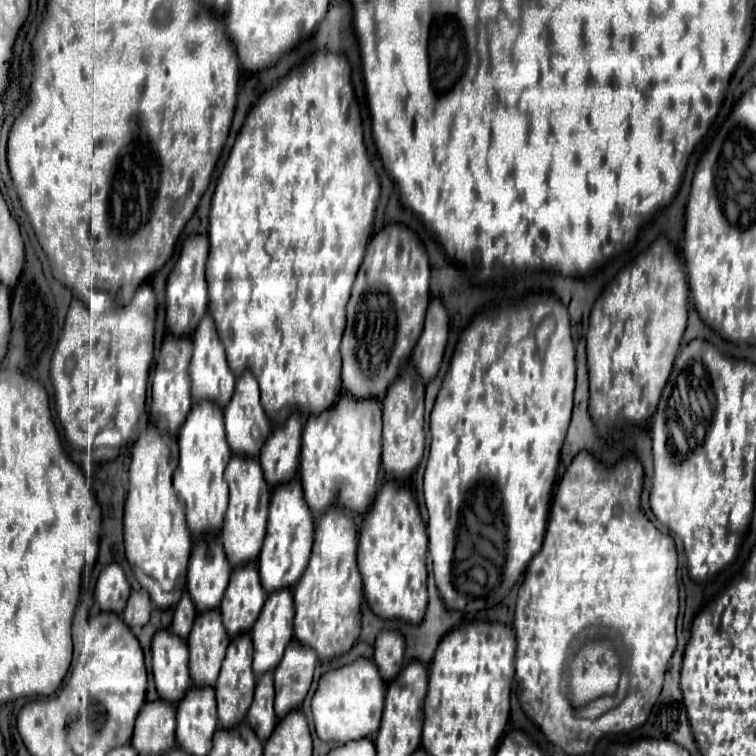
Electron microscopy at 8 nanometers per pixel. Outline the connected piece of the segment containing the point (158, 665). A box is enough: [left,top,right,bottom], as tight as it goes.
[153,630,193,704]

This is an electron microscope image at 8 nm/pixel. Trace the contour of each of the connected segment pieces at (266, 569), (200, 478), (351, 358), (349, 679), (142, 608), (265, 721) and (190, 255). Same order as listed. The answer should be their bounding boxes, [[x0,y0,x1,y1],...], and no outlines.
[[257,478,315,592],[175,402,231,536],[341,222,429,400],[311,656,387,744],[123,590,153,634],[247,672,277,740],[167,234,207,336]]

